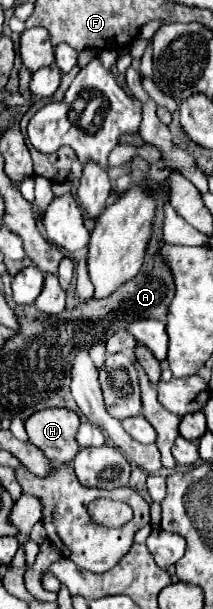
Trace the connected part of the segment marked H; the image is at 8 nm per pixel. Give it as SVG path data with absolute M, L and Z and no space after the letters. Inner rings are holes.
M50 407L36 411L26 419L26 433L48 459L70 463L78 453L76 431L80 419L74 411L64 407Z

